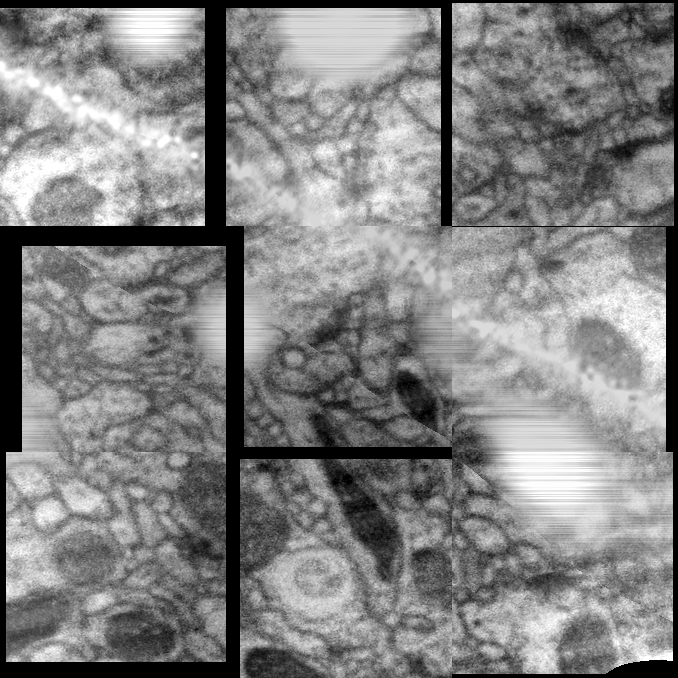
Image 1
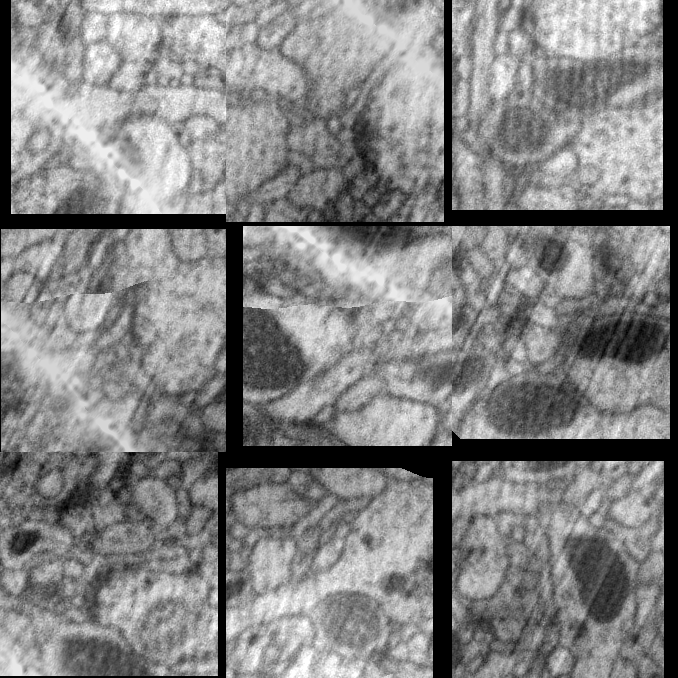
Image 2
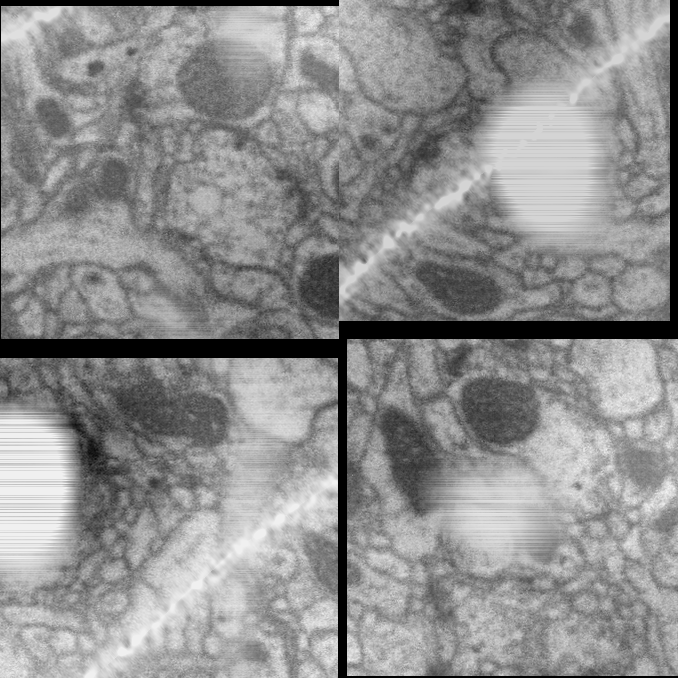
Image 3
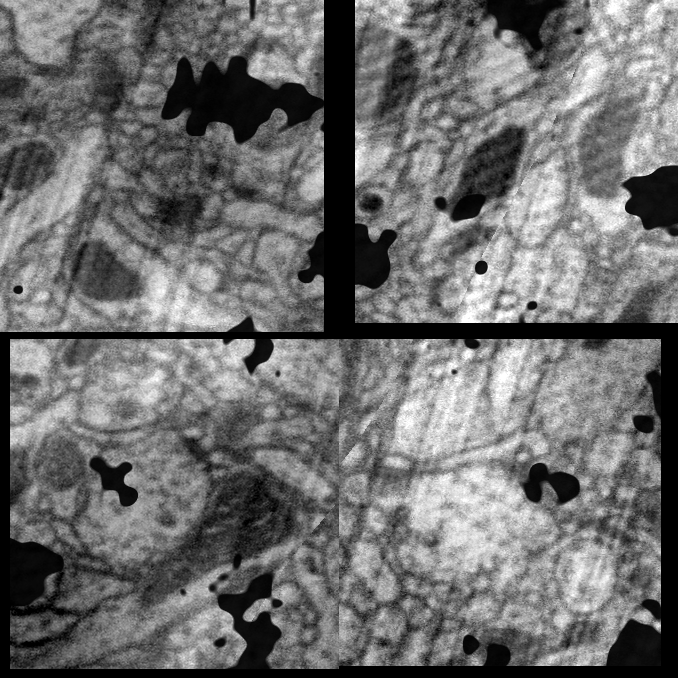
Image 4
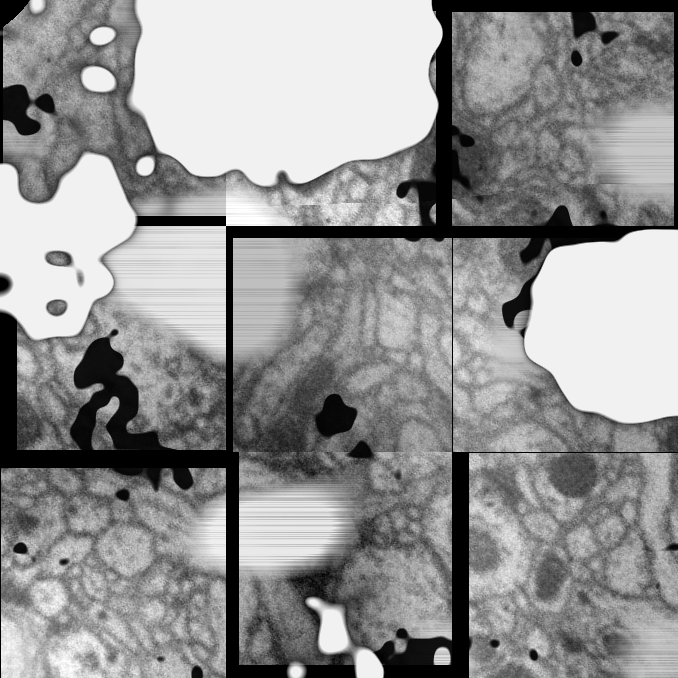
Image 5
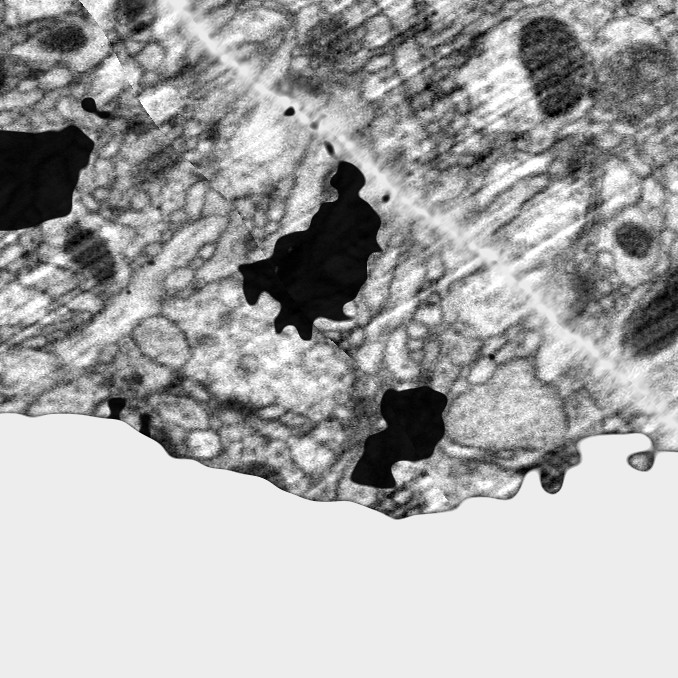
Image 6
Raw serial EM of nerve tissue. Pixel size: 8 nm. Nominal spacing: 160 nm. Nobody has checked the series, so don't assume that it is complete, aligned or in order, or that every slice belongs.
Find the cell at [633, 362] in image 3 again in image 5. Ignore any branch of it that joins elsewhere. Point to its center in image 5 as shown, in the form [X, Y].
[499, 62]

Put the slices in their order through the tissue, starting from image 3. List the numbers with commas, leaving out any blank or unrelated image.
3, 5, 4, 2, 6, 1

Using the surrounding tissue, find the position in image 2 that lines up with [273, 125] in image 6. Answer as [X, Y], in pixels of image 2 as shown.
[149, 607]

